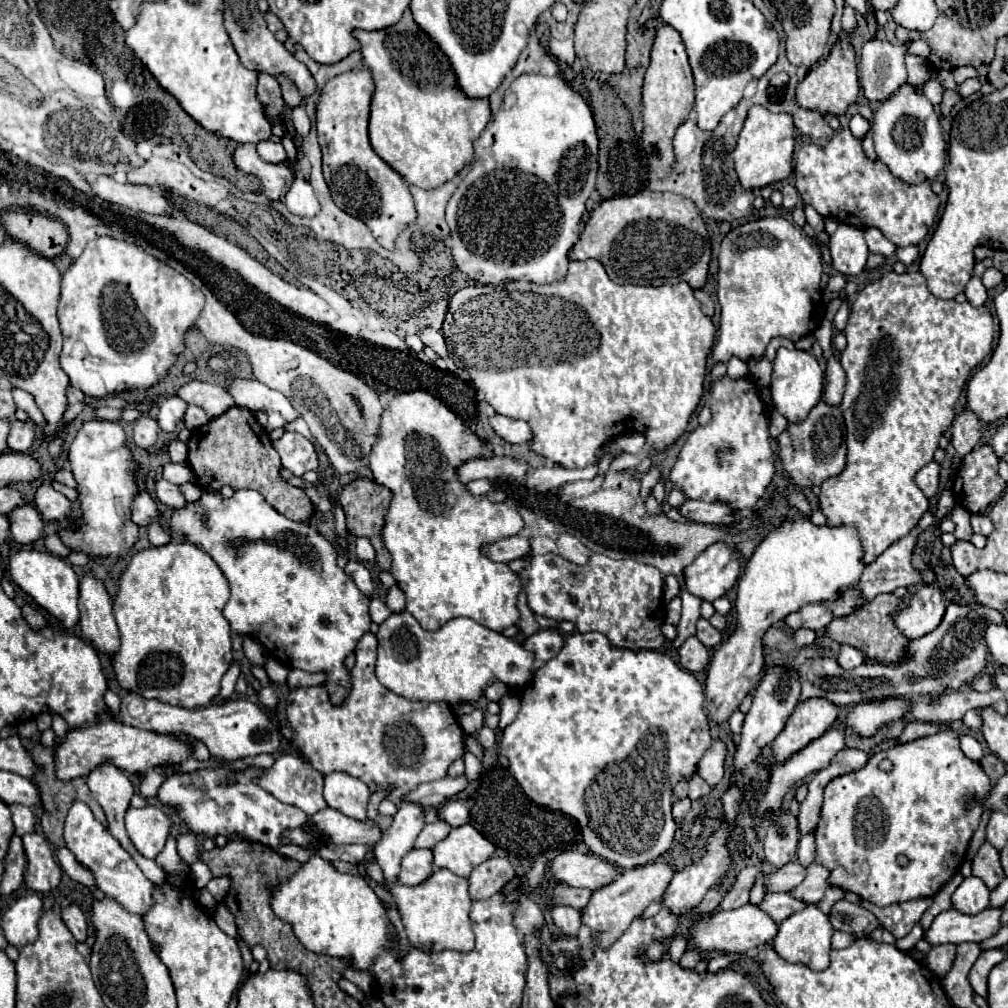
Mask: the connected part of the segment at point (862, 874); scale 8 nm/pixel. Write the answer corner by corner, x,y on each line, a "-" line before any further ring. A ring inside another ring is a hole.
952,730
896,744
888,752
874,754
866,766
854,774
844,774
828,782
820,822
814,832
816,862
830,872
828,884
854,892
876,906
936,896
964,862
968,842
978,828
982,804
988,798
990,788
986,772
978,762
962,754
958,734
-
882,758
888,758
894,764
890,772
880,772
878,762

